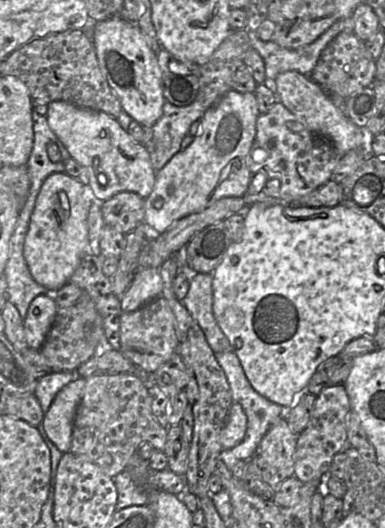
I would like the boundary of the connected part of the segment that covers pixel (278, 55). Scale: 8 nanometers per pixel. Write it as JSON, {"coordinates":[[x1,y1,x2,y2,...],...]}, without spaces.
{"coordinates":[[343,19,338,20,315,41,295,49,281,47,273,40,263,41,257,36,257,32,250,31,250,46,262,56,265,63,264,84,276,94,275,79,278,74,297,71,310,75,322,51,343,30]]}

